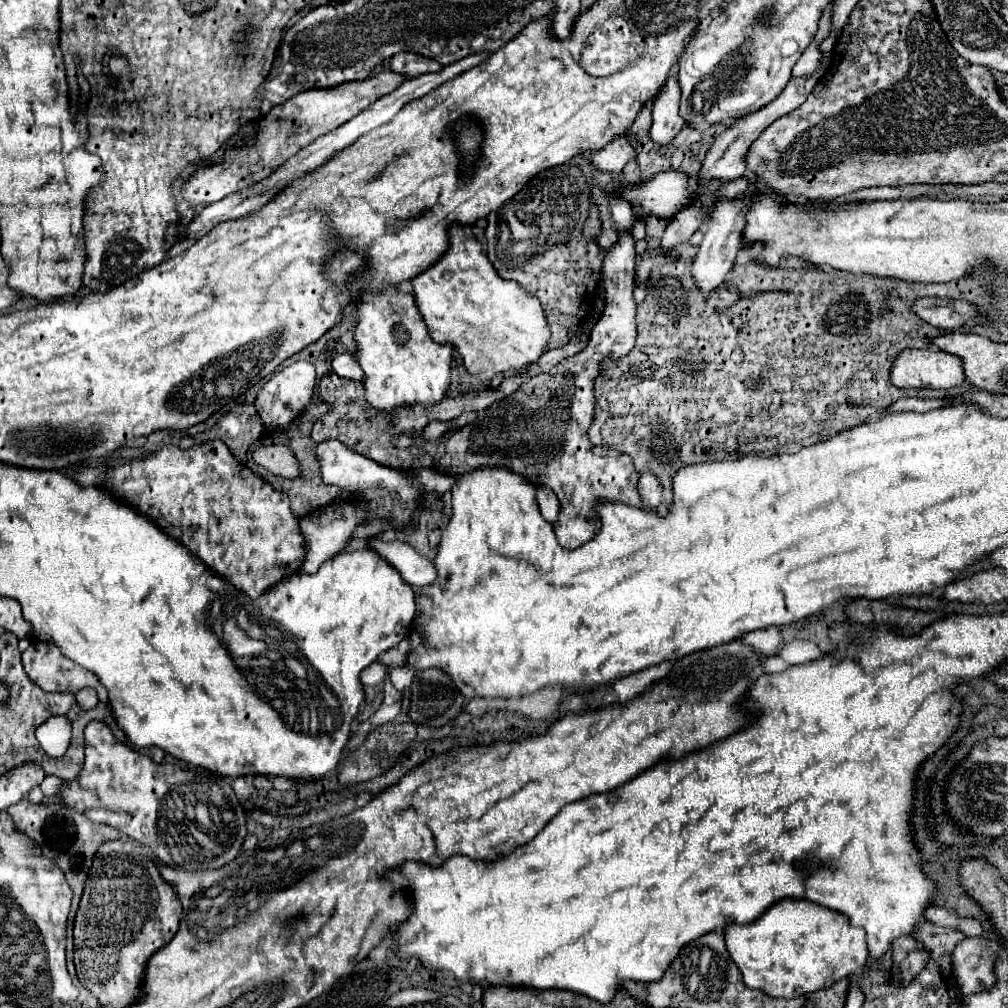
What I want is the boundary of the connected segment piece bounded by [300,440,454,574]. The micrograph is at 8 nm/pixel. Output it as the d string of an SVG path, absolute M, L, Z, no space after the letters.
M338 440L320 442L316 446L316 460L320 464L320 476L324 484L336 484L338 488L342 488L344 498L326 508L320 508L318 512L300 518L300 532L306 544L306 558L302 562L302 570L308 574L316 572L322 562L334 558L346 548L352 530L360 524L360 520L378 516L378 518L392 518L396 526L408 524L420 498L440 496L454 486L454 478L440 474L432 468L418 470L414 472L414 476L406 476L406 472L392 470L374 460L368 460L366 456L350 450Z

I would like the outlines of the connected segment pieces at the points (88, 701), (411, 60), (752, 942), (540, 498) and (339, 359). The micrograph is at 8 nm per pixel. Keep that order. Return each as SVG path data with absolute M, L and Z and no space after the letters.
M82 688L78 694L76 694L76 700L78 704L82 704L82 708L94 708L98 704L98 698L96 698L96 690L94 688Z
M401 52L390 60L390 70L404 74L404 76L412 76L412 78L426 74L426 72L436 72L440 68L442 68L442 64L438 64L436 60L424 58L413 52Z
M784 898L776 902L750 924L728 924L724 928L724 938L726 938L726 948L734 964L742 972L746 984L750 988L758 988L766 992L772 998L796 998L822 988L830 988L840 978L860 970L868 960L866 934L862 932L862 928L850 926L846 922L846 916L842 916L840 912L834 912L826 906L800 898Z
M538 486L538 490L536 490L536 502L538 502L540 514L548 522L554 522L556 516L558 516L558 512L560 512L560 504L558 504L556 494L550 488L546 488L546 486Z
M338 354L332 360L332 370L348 380L356 380L356 382L364 382L364 372L358 364L358 360L352 354Z

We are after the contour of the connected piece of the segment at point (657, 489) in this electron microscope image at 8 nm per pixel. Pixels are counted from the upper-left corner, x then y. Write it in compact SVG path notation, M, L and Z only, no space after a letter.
M644 472L640 476L638 488L640 488L640 496L644 498L644 508L646 510L658 508L658 504L662 502L662 496L664 496L664 488L652 472Z

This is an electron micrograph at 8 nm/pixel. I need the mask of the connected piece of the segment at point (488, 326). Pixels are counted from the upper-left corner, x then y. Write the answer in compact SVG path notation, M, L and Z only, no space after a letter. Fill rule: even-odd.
M452 224L448 230L448 236L450 236L450 248L442 256L442 260L412 280L416 306L430 330L430 336L436 342L452 344L458 350L458 354L462 356L462 362L464 362L464 368L468 370L468 374L484 386L488 386L492 382L492 378L498 374L516 376L516 374L524 372L530 364L538 362L538 358L544 352L548 352L550 328L548 328L546 316L544 316L538 300L520 284L502 280L494 272L486 254L482 252L480 242L472 234L468 236L468 232L460 224ZM444 270L452 270L450 280L442 278Z

